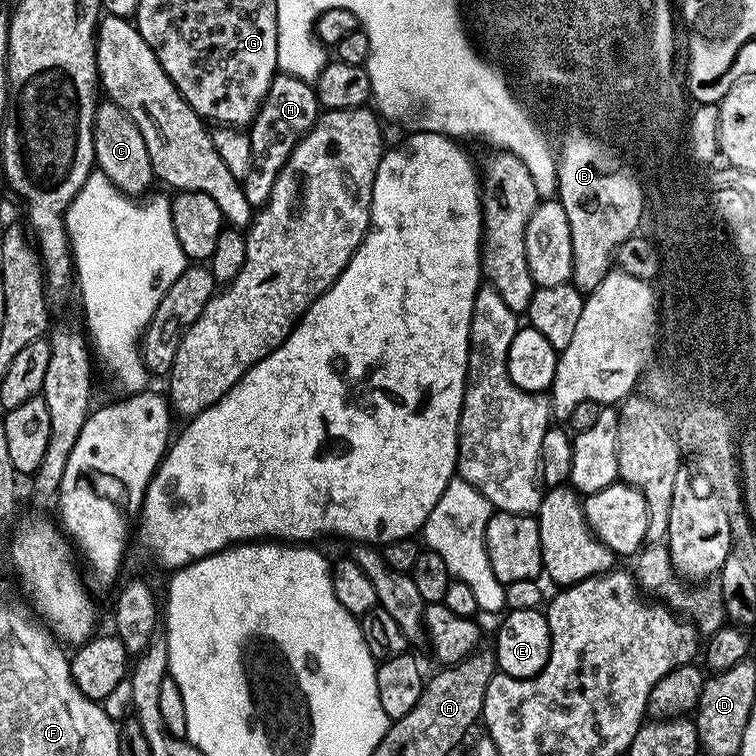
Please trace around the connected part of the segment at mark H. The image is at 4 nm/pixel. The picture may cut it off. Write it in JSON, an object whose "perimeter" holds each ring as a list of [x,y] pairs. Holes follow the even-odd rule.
{"perimeter":[[[277,74],[272,78],[272,84],[260,104],[256,117],[252,119],[247,129],[252,143],[252,169],[246,179],[242,181],[246,202],[250,202],[253,210],[263,208],[270,198],[270,190],[278,178],[284,163],[290,158],[294,146],[316,125],[316,117],[322,109],[316,98],[315,87],[307,80],[300,80],[297,76]],[[284,144],[284,148],[276,148]]]}

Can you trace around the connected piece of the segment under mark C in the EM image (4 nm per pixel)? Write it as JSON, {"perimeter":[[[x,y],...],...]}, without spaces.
{"perimeter":[[[104,98],[97,103],[94,122],[92,123],[92,141],[96,155],[95,167],[110,178],[110,182],[119,192],[133,198],[140,198],[151,184],[154,184],[150,153],[146,150],[146,142],[138,126],[134,126],[134,118],[122,110],[112,100]]]}

